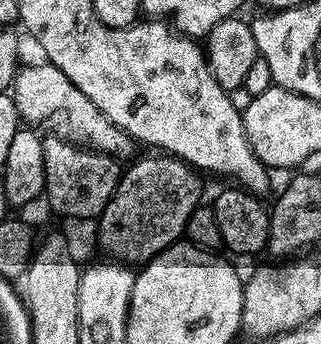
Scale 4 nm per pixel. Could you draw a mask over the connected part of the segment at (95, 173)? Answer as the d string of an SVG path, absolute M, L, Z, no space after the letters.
M45 135L42 139L44 163L44 196L60 218L97 219L116 193L122 175L122 164L115 156L92 152L73 144L63 135Z

